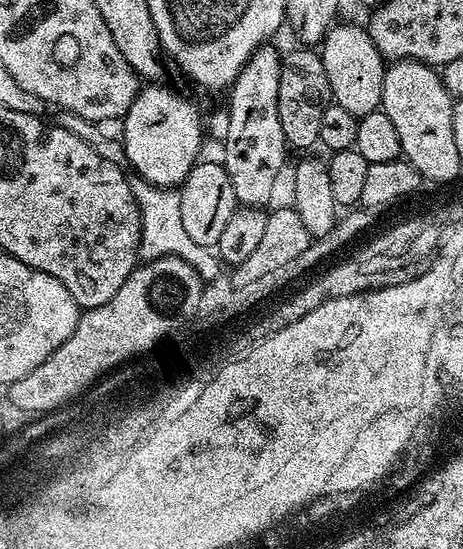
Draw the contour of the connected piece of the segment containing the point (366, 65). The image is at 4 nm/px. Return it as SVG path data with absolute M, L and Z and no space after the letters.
M337 22L325 35L319 53L322 65L326 65L326 77L330 81L333 103L342 105L342 109L357 117L381 110L386 60L374 45L367 26Z

